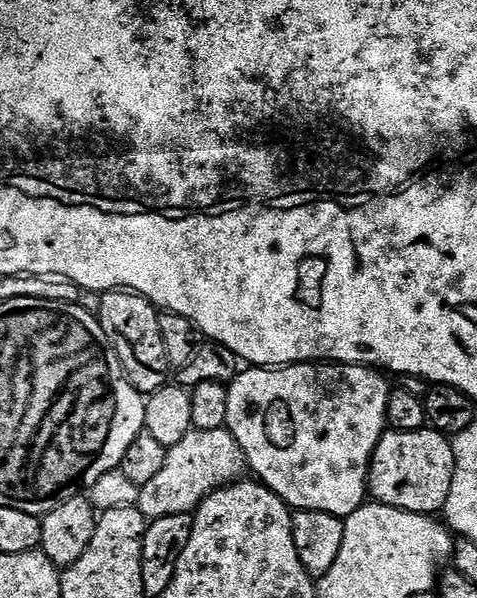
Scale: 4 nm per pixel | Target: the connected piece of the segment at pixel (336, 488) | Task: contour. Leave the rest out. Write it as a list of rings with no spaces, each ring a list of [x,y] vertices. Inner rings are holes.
[[[306,362],[303,364],[291,364],[280,368],[246,367],[238,372],[236,378],[228,385],[227,394],[227,422],[225,428],[234,436],[235,442],[245,451],[248,467],[252,475],[260,483],[276,494],[280,500],[285,501],[290,509],[303,512],[326,512],[332,516],[342,518],[355,514],[362,504],[366,503],[369,490],[369,463],[373,461],[373,452],[377,443],[387,431],[387,398],[391,391],[391,384],[384,380],[378,369],[364,364],[338,364],[336,362]]]

